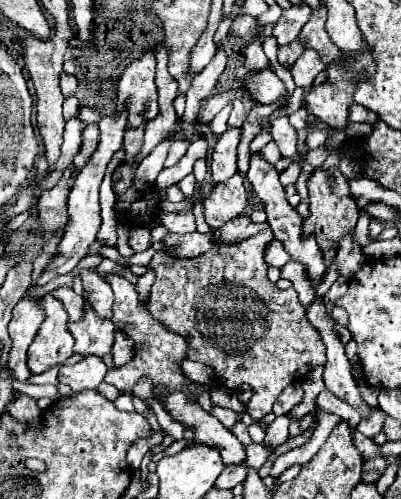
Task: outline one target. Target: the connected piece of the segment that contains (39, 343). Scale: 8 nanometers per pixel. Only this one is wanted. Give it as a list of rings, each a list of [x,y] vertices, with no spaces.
[[[47,293],[39,299],[39,307],[45,313],[45,321],[27,351],[27,365],[33,373],[43,373],[57,363],[61,365],[73,355],[73,337],[67,331],[67,313],[63,303]]]

